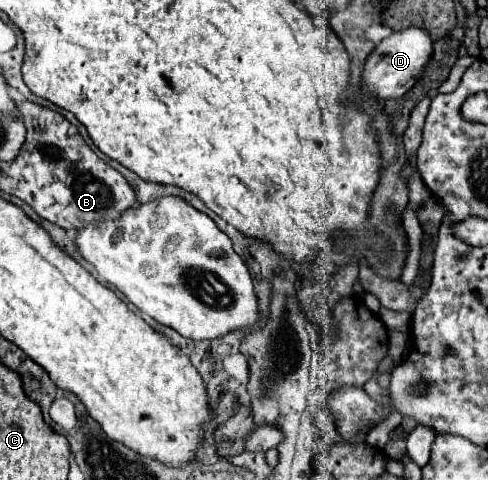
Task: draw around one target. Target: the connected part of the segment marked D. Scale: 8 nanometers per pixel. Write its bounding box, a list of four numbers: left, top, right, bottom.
[363,28,433,100]

